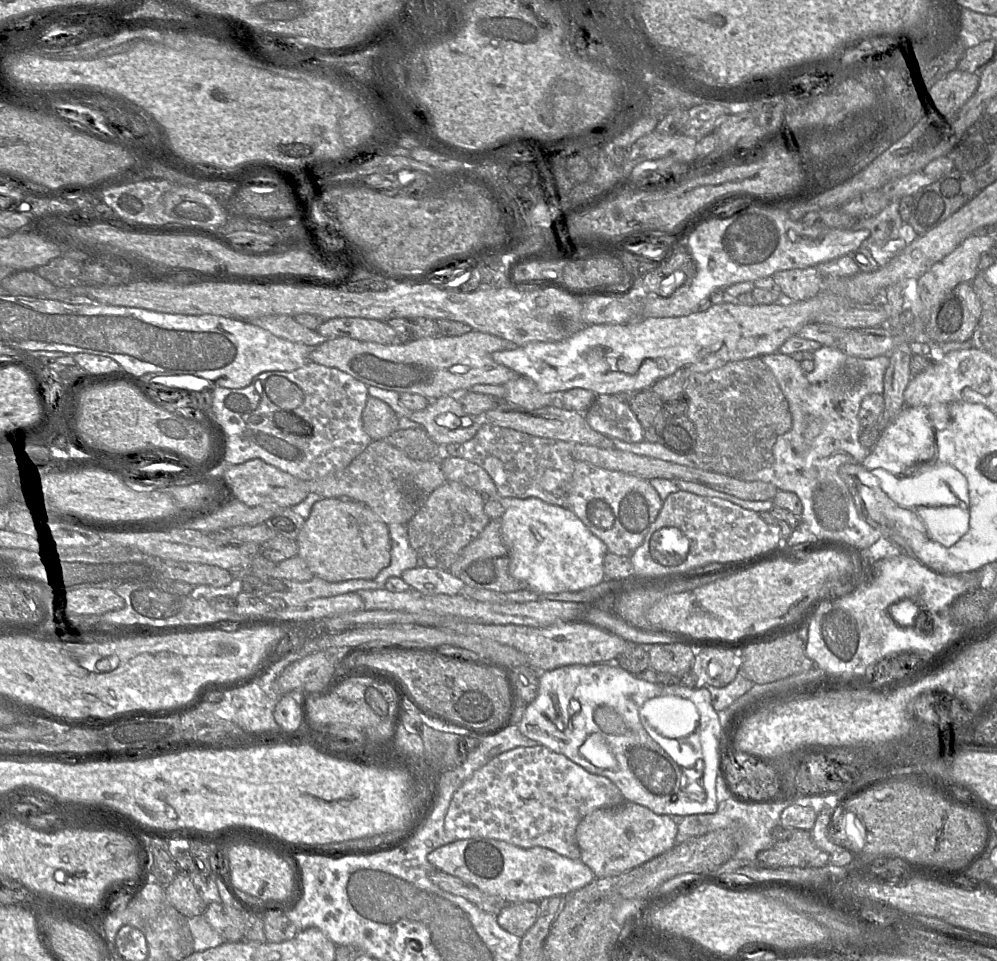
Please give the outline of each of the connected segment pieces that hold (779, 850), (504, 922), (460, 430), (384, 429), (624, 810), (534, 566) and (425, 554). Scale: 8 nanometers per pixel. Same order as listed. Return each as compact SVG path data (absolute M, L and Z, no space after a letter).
M778 826L773 830L773 846L760 851L757 861L772 868L818 868L830 863L830 856L820 849L810 831Z
M522 902L508 905L497 915L497 922L507 932L522 937L538 917L538 902Z
M457 395L431 400L425 409L412 412L410 420L422 426L440 447L464 444L477 434L484 423L482 417L464 411Z
M369 396L362 413L362 423L372 441L387 440L399 428L399 417L388 404Z
M624 801L616 808L600 808L585 816L576 829L580 860L587 865L595 878L618 875L635 868L670 850L675 845L678 825L669 815L656 814L647 807Z
M535 497L499 498L505 509L501 520L501 533L509 555L509 572L517 579L526 581L528 588L536 593L559 593L581 591L603 582L606 544L595 536L568 508L549 504Z
M446 481L424 501L407 523L409 542L427 567L449 570L461 550L487 526L490 519L484 511L483 496L458 482Z

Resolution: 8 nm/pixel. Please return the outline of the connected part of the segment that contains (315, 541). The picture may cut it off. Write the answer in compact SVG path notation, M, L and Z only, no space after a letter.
M337 497L317 501L297 537L298 556L314 576L329 582L373 579L391 561L388 525L364 503Z

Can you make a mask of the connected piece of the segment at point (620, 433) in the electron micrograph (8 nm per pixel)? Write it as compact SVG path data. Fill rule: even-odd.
M597 395L583 415L596 432L628 443L644 441L644 428L630 406L616 395Z

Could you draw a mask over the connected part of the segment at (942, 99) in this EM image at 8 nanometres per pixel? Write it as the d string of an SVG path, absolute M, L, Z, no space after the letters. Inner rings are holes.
M955 69L932 90L929 111L939 116L957 113L972 97L979 85L979 75Z

